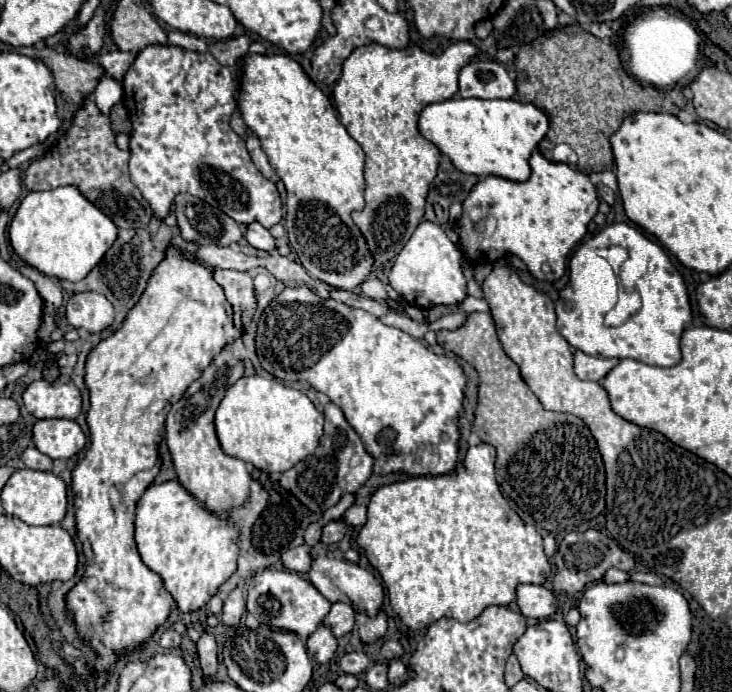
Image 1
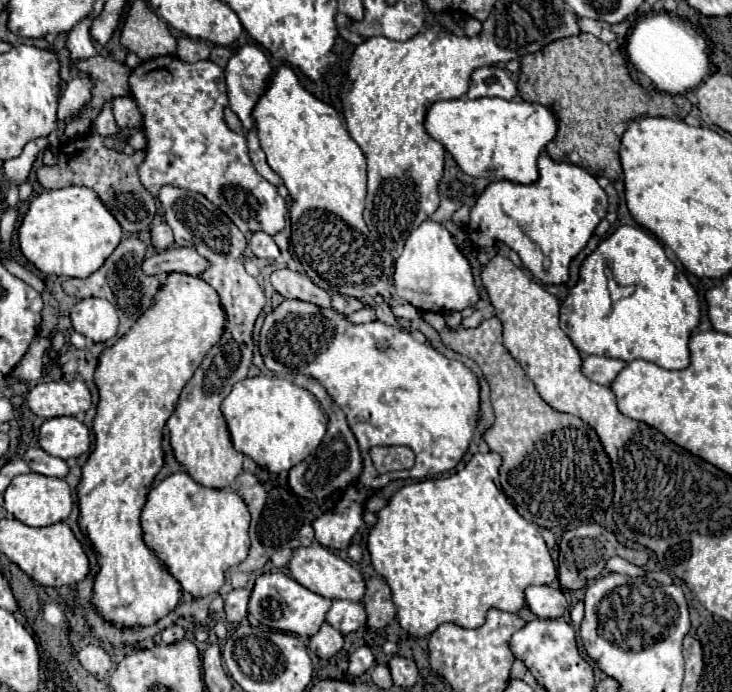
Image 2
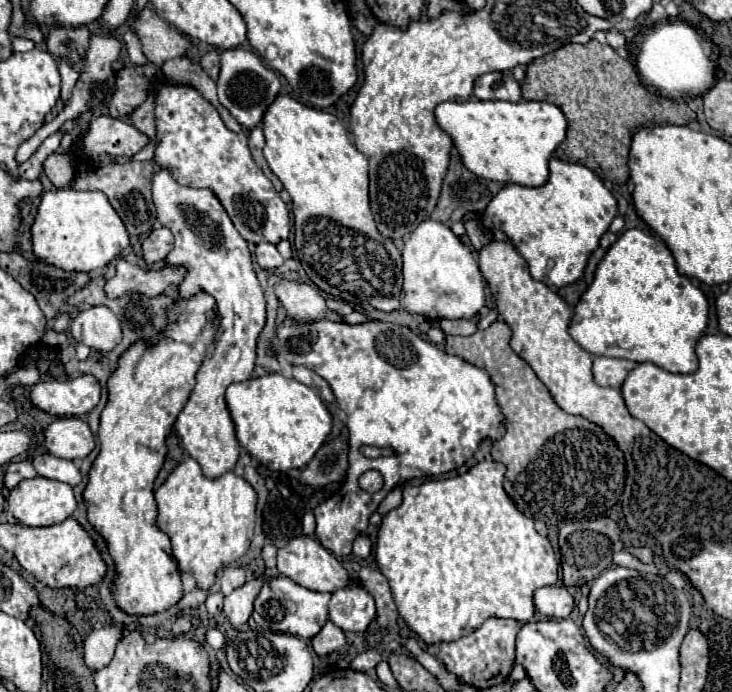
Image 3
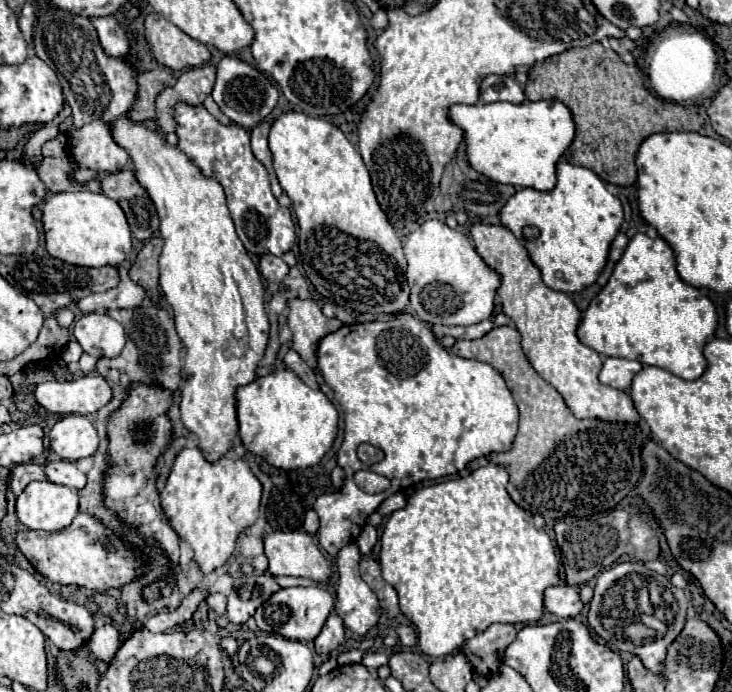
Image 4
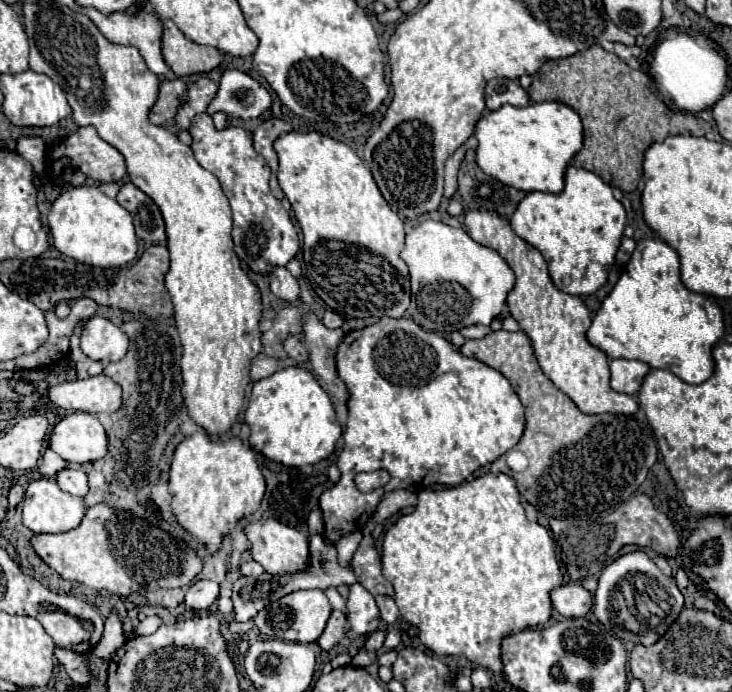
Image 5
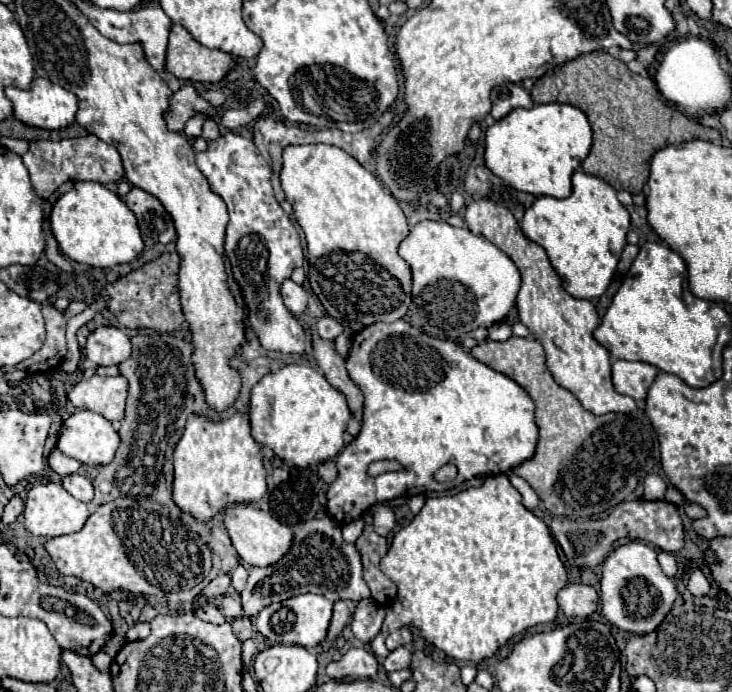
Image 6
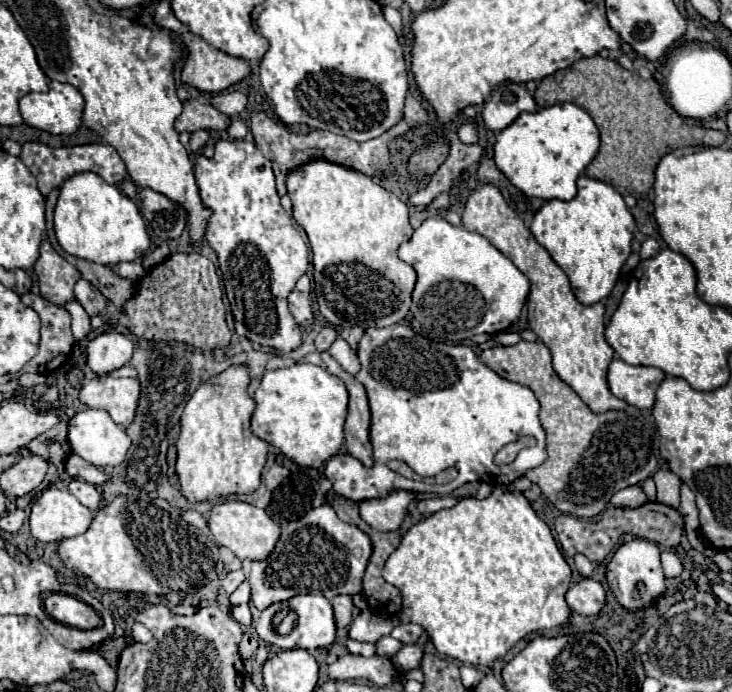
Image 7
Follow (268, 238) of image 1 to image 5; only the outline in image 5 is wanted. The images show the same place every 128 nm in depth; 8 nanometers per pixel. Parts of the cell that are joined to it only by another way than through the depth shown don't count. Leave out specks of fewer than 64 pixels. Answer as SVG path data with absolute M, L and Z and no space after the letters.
M274 268L274 270L272 270L270 290L272 290L278 298L282 298L282 300L286 300L286 302L290 302L290 304L294 304L294 302L300 300L298 280L296 280L286 268Z

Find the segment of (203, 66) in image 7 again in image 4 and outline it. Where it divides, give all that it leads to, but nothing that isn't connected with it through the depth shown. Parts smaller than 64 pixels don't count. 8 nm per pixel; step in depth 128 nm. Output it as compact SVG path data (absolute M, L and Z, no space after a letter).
M148 14L144 26L148 46L158 64L174 72L182 72L186 68L204 66L212 60L210 50L202 42L186 36L164 16Z

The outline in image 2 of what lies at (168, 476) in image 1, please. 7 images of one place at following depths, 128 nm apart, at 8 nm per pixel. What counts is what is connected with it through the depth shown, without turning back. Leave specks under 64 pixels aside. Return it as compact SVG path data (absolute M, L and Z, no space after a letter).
M168 436L164 438L164 466L162 466L162 470L158 472L158 476L154 478L154 484L160 484L166 476L170 476L172 472L178 472L182 466L178 464L178 460L176 460L176 456L174 456L174 452L172 452L172 446L170 446L170 442L168 442Z

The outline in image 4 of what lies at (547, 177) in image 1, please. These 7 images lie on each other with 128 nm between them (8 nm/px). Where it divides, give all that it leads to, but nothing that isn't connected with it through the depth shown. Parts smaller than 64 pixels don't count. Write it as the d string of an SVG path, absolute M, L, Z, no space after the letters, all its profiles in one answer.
M560 160L556 172L558 172L558 184L554 190L540 192L534 188L524 188L516 192L512 200L508 200L508 204L500 210L500 222L530 252L530 258L542 272L544 284L550 286L552 290L572 294L572 292L582 292L584 288L592 286L602 274L608 254L610 254L610 244L616 238L624 222L624 212L622 212L620 200L608 192L606 184L592 170Z

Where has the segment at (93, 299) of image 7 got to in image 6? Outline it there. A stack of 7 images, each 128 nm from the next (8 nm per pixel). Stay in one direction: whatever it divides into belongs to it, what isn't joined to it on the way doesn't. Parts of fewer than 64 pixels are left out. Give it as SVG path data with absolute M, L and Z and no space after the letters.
M44 221L44 232L46 234L46 256L49 261L56 264L60 270L68 272L74 276L74 270L72 270L72 264L58 252L58 246L56 246L56 240L52 234L52 228L49 221Z

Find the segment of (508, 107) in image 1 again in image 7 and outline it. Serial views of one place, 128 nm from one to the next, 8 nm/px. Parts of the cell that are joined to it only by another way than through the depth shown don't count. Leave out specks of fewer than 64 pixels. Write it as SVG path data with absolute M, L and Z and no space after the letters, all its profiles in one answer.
M556 104L538 112L522 112L508 128L496 134L494 162L526 196L542 200L572 200L576 180L596 158L600 148L598 126L576 104Z

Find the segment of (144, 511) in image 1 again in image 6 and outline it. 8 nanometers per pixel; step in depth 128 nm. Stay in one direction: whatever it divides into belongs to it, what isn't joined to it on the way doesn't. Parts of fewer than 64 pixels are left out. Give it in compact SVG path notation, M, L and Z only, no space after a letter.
M236 412L220 422L208 420L200 414L190 414L184 434L174 448L174 502L184 512L190 512L196 520L210 520L228 504L260 500L266 492L266 470L262 464L260 448L262 444L250 436L250 420L242 412Z

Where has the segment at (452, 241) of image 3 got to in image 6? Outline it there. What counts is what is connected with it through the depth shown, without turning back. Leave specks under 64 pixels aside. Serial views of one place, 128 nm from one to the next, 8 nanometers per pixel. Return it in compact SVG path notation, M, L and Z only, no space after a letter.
M424 220L410 230L408 238L400 244L398 252L412 268L412 300L418 308L418 326L434 338L460 340L478 326L490 328L492 324L502 322L516 304L516 296L522 284L520 270L500 248L496 248L484 236L472 234L468 228L454 228L448 222Z

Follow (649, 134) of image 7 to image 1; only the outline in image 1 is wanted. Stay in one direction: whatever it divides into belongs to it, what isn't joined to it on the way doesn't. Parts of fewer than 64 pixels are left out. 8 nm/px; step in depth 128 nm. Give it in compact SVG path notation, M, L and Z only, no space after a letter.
M578 24L546 32L532 44L526 44L516 54L514 66L518 100L546 110L550 120L546 140L550 148L562 142L568 144L578 154L576 168L584 174L612 170L614 156L610 150L610 134L620 128L626 114L680 112L670 100L668 90L640 86L638 80L628 76L622 68L616 46L602 42L594 34L578 28Z

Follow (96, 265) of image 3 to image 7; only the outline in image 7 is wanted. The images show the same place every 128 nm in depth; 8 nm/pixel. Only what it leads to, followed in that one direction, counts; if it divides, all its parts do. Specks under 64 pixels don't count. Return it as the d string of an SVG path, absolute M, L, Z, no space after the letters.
M94 172L74 174L60 186L60 198L54 210L54 230L58 244L68 254L104 266L138 260L150 246L146 222L136 202Z

